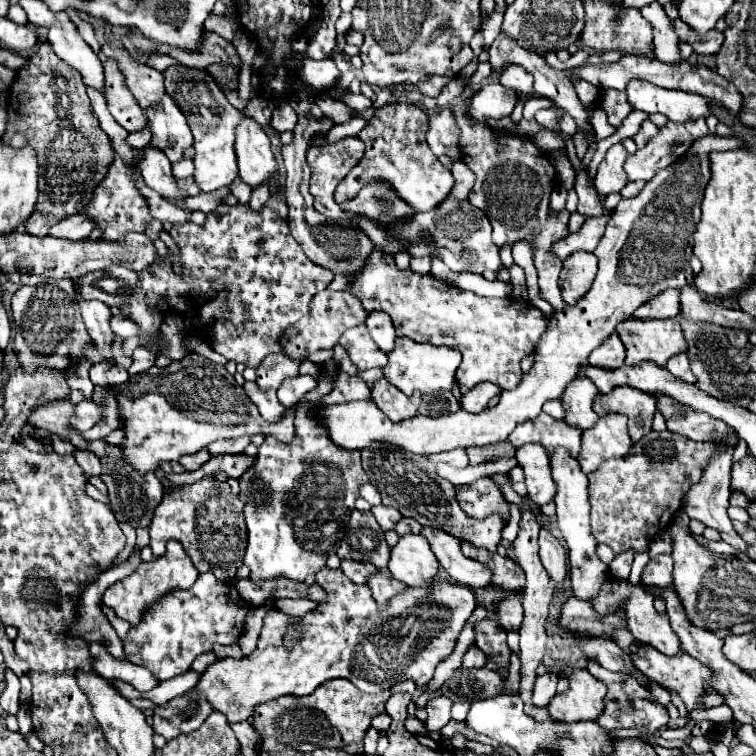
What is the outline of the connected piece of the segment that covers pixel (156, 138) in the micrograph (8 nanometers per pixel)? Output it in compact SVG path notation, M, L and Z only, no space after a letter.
M165 96L155 110L147 110L147 118L153 132L151 146L155 146L155 150L163 150L173 164L183 160L185 150L193 146L193 134L177 104Z

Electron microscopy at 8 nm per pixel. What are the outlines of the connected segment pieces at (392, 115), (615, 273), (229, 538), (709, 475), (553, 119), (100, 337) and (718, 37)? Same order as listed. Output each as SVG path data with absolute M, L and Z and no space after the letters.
M385 104L375 114L373 122L369 122L361 132L359 138L367 142L365 156L359 160L359 172L349 172L335 190L335 200L341 204L357 196L357 192L371 184L373 180L381 180L391 184L395 194L403 198L413 210L425 212L437 206L453 188L451 172L433 156L429 144L425 140L429 126L429 114L415 104Z
M703 136L691 144L687 154L679 158L679 162L673 162L671 166L659 170L651 182L641 190L639 196L631 200L621 200L619 206L613 210L607 230L595 248L595 256L599 258L599 272L595 276L595 282L591 290L579 298L577 304L571 304L559 312L553 312L549 318L547 332L539 340L535 348L535 364L525 374L513 390L503 390L503 396L499 404L491 410L483 410L479 414L471 414L467 410L459 410L449 416L439 416L439 418L427 418L427 416L415 416L403 422L391 422L373 402L361 400L361 402L349 402L349 404L339 404L339 406L317 406L315 414L321 422L321 426L327 430L329 438L345 448L345 450L363 450L371 446L373 442L387 442L399 448L405 448L415 454L435 454L435 452L445 452L445 450L455 450L455 448L467 448L467 446L485 446L485 444L497 444L507 440L507 436L515 430L517 424L523 424L531 418L535 418L541 412L541 406L547 400L561 398L563 390L567 388L567 382L575 378L577 368L587 364L589 354L599 348L613 332L623 318L631 318L631 314L643 304L649 302L653 296L661 294L667 288L681 288L691 284L691 266L689 258L693 254L693 234L695 226L701 218L701 200L703 200L703 190L707 188L707 182L711 180L711 152L723 152L723 150L737 150L743 146L743 138L731 136L731 138L721 138L721 136Z
M203 478L195 484L189 486L175 486L171 492L167 492L161 500L161 504L155 508L155 516L151 520L151 550L153 556L159 558L165 554L165 544L173 538L179 540L193 560L195 568L199 572L213 572L219 582L235 582L235 572L243 564L243 554L247 546L247 528L245 528L245 518L243 518L243 502L231 492L227 482L215 482L213 478Z
M729 436L729 438L721 440L721 442L725 442L727 446L721 448L719 454L715 454L715 456L711 458L711 462L709 462L711 466L705 468L701 482L695 484L695 486L691 486L691 490L685 494L683 510L687 512L689 518L695 518L695 520L703 522L705 526L711 526L711 528L719 530L721 536L723 536L723 540L725 540L727 544L731 544L739 554L747 554L749 544L747 544L745 540L741 540L741 536L733 530L731 520L729 520L729 516L727 516L729 492L731 492L731 490L729 490L729 478L731 478L731 474L729 474L729 472L731 472L731 450L733 450L733 444L735 444L735 436Z
M554 105L552 108L544 109L543 111L538 111L535 114L535 119L539 124L541 124L544 128L551 131L551 126L553 126L553 130L559 130L559 124L557 121L557 111L558 107Z
M79 300L81 316L85 320L85 328L91 334L93 342L101 350L107 362L113 362L111 356L111 342L113 342L113 332L111 332L111 308L99 300Z
M673 20L673 30L675 34L679 36L681 42L689 44L695 48L697 56L705 56L705 54L717 54L719 48L721 48L721 42L723 42L723 34L717 32L717 30L711 30L709 34L695 34L689 30L689 26L683 26L681 20Z

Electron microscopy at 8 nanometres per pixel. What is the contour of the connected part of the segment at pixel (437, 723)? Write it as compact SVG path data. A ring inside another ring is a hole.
M439 694L433 700L429 700L425 708L429 714L425 720L425 726L429 732L439 732L451 720L451 706L453 706L453 700L445 694Z

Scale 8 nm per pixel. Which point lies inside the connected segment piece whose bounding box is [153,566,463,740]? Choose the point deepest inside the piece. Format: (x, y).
(338, 643)

